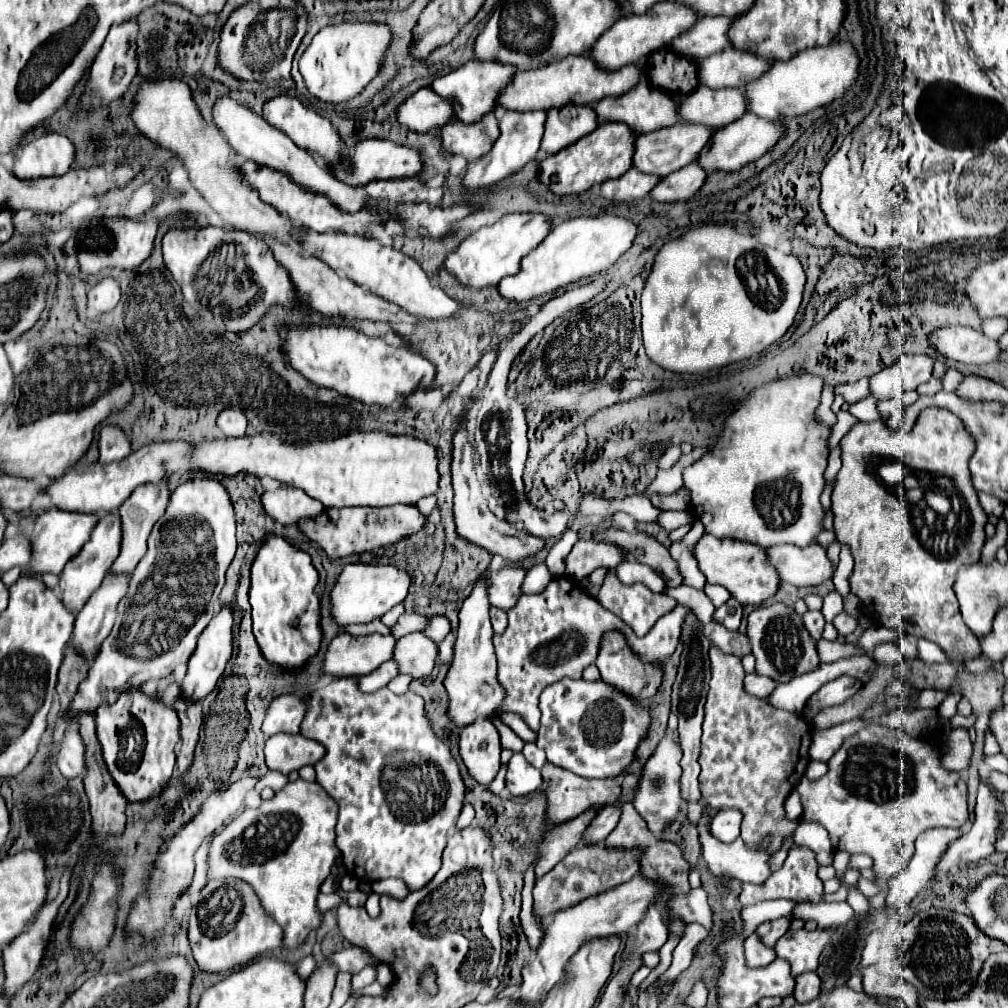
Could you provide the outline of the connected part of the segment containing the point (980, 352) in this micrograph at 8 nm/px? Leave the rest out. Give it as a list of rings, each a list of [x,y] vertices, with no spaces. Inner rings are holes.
[[[940,327],[928,335],[928,343],[936,353],[966,365],[984,365],[998,359],[998,343],[986,339],[978,329]]]

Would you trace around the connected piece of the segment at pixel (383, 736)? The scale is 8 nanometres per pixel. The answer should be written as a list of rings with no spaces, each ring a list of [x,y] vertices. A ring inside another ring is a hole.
[[[342,677],[308,695],[304,721],[300,725],[304,737],[320,741],[326,747],[326,755],[314,763],[316,781],[338,803],[336,845],[348,875],[360,881],[396,877],[406,881],[410,891],[422,889],[440,869],[446,835],[454,831],[464,801],[464,783],[458,765],[448,747],[434,735],[424,711],[424,699],[410,691],[404,695],[394,695],[388,689],[362,693],[356,679]],[[434,765],[438,765],[438,779],[442,773],[446,785],[436,785]]]

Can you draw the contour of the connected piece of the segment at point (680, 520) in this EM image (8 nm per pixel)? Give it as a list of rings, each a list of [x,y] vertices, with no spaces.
[[[664,511],[658,517],[658,525],[666,531],[672,531],[680,525],[688,525],[688,521],[694,521],[694,517],[690,517],[686,511]]]

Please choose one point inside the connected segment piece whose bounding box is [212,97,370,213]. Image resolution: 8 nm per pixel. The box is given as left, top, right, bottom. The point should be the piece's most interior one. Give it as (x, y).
(249, 135)

